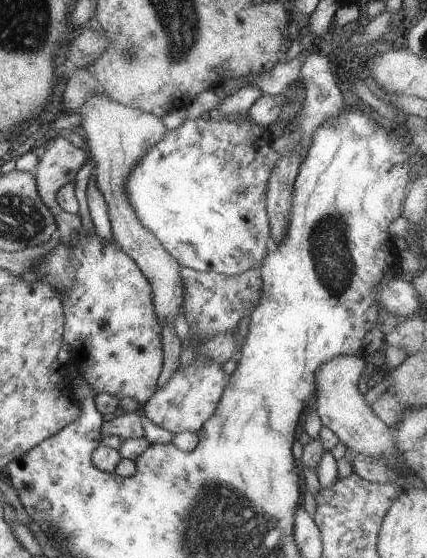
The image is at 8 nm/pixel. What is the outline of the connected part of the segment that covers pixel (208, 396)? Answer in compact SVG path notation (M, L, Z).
M195 352L194 359L188 367L180 371L176 370L167 384L162 389L156 390L150 399L147 399L143 405L143 412L150 421L168 431L176 434L180 432L197 434L208 419L214 415L228 380L229 376L219 365L211 360L204 362L198 360Z

